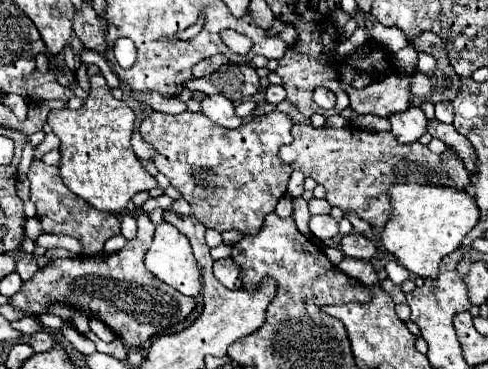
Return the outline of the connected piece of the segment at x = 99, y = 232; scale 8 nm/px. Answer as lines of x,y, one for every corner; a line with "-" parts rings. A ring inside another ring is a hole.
32,159
30,171
28,171
28,179
32,183
30,185
30,201
36,205
36,209
38,209
36,217
40,217
40,223
42,223
46,233
62,233
62,235
76,237
84,245
84,253
86,255
100,253
104,243
110,237
120,233
120,219
116,215
108,213
108,211
94,209
82,197
72,193
62,183
58,167
46,165
46,163
42,163
42,159

